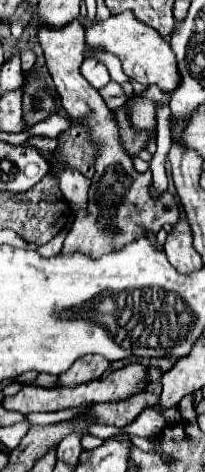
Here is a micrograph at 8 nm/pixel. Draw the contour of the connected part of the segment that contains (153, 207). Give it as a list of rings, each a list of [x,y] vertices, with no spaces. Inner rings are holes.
[[[77,19],[65,25],[65,29],[45,29],[41,27],[39,31],[39,43],[45,51],[47,59],[47,69],[53,77],[53,83],[61,95],[63,109],[73,121],[79,121],[87,131],[97,147],[97,157],[95,157],[95,175],[93,183],[89,189],[89,205],[87,209],[79,211],[75,215],[73,227],[65,237],[63,255],[69,253],[83,253],[91,259],[99,259],[105,253],[113,253],[123,249],[125,245],[147,237],[147,231],[159,233],[159,229],[165,223],[175,225],[181,217],[179,207],[175,203],[175,197],[165,191],[157,199],[151,197],[149,193],[149,181],[151,173],[137,173],[133,167],[133,157],[125,151],[121,145],[119,137],[119,127],[115,121],[113,111],[105,105],[101,99],[99,91],[95,91],[85,77],[81,77],[81,61],[83,61],[83,51],[85,51],[85,39],[83,39],[83,29]]]

